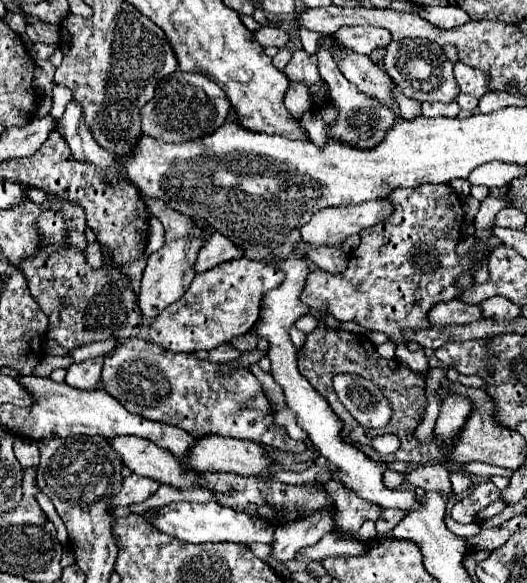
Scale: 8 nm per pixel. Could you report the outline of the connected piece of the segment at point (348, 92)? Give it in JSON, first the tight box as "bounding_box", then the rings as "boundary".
{"bounding_box":[317,50,397,150],"boundary":[[[319,50],[317,58],[319,58],[321,78],[327,82],[329,90],[331,90],[333,108],[337,110],[337,120],[329,126],[329,130],[331,130],[329,136],[339,138],[339,142],[345,142],[347,146],[359,146],[359,148],[367,148],[367,150],[371,146],[373,148],[379,146],[379,142],[383,142],[385,134],[395,126],[397,114],[389,106],[381,104],[377,98],[361,94],[355,84],[351,84],[343,74],[339,74],[339,68],[335,66],[335,62],[331,62],[331,54],[327,54],[325,50]]]}

